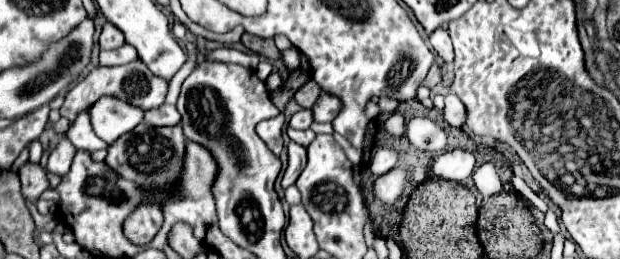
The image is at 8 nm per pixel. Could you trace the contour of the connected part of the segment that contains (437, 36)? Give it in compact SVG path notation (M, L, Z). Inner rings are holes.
M437 28L429 40L431 40L431 46L435 48L435 52L445 60L445 64L453 64L455 54L453 54L453 46L451 46L451 38L449 38L447 30Z

